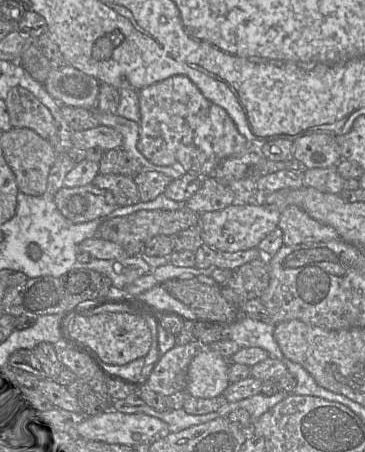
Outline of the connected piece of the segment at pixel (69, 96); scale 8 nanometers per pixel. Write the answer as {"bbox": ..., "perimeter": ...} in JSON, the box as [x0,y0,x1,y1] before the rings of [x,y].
{"bbox":[44,67,101,109],"perimeter":[[[53,67],[44,82],[46,91],[61,106],[92,109],[96,106],[101,83],[72,67]]]}

